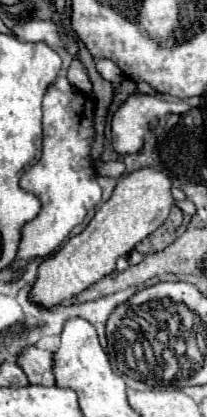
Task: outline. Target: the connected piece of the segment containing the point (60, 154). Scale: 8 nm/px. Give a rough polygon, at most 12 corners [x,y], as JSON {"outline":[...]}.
{"outline":[[66,77],[44,97],[38,195],[16,259],[50,255],[102,201],[84,97]]}

